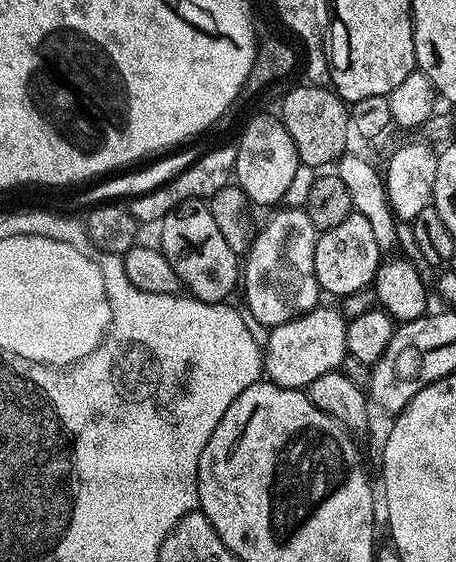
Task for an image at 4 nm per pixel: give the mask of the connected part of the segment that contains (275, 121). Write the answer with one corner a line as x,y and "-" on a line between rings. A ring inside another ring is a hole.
258,114
246,122
242,135
236,139
238,151
234,165
233,181
246,193
247,199
258,206
277,207
282,202
284,192
292,185
296,177
296,168
300,165
296,144
288,136
281,117
270,114

